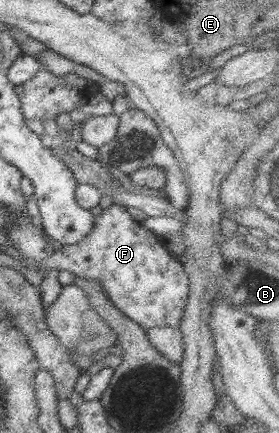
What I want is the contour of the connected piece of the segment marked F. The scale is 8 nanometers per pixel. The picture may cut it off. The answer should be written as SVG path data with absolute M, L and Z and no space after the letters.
M111 204L93 218L94 227L82 241L78 241L76 245L57 246L50 256L42 259L40 268L68 271L70 274L82 276L84 280L98 282L111 305L144 330L156 326L179 329L180 317L183 315L188 295L188 276L184 272L182 262L166 251L161 238L144 229L139 222L132 220L122 205Z

